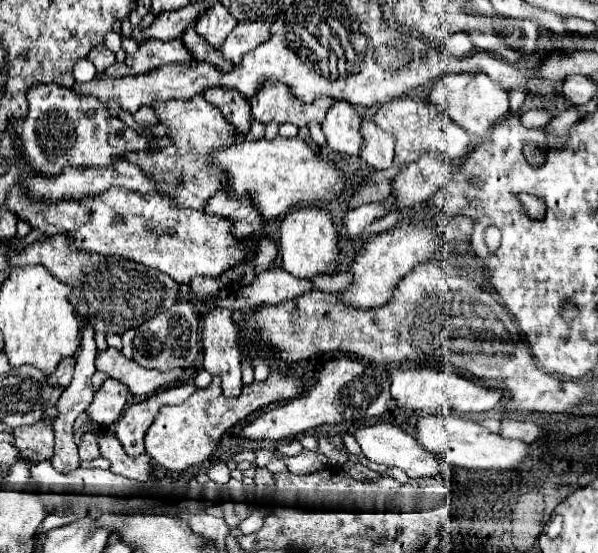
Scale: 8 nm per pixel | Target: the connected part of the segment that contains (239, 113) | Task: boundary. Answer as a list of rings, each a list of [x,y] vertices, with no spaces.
[[[223,87],[205,89],[203,97],[213,105],[223,105],[223,117],[241,135],[247,135],[247,131],[251,127],[251,105],[249,105],[247,97],[243,97],[235,89],[223,89]]]

